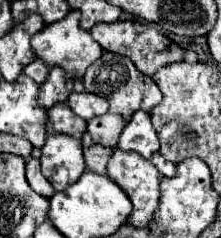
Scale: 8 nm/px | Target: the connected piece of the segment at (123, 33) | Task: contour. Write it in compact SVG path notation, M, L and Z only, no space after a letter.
M126 19L126 21L114 21L114 23L98 23L98 25L94 25L90 29L90 33L100 43L100 47L104 51L118 53L118 55L124 55L124 57L132 59L132 63L144 75L154 75L154 71L158 71L160 67L178 63L184 57L184 51L176 43L172 43L166 35L162 35L156 29L150 29L150 27L142 25L142 23L136 23L136 21Z

